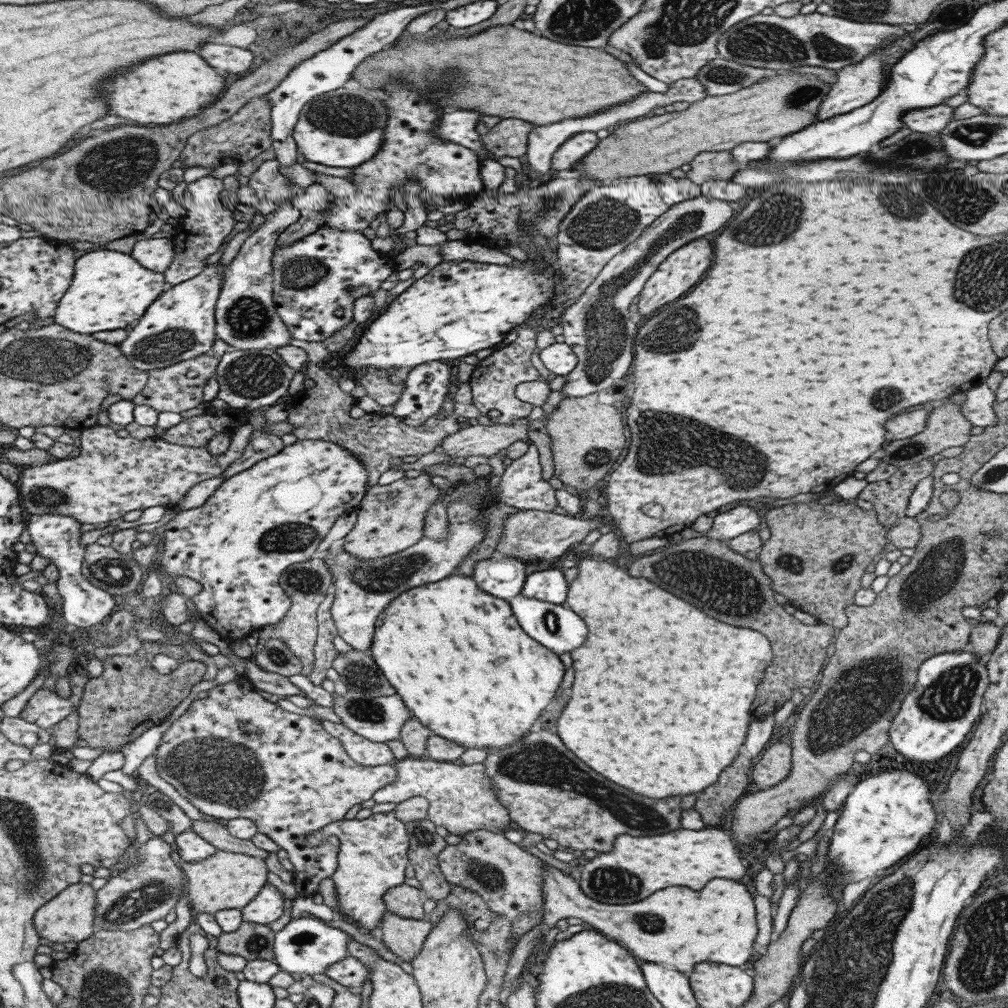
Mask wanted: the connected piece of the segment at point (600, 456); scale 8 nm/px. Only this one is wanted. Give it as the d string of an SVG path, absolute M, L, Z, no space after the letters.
M592 393L581 398L565 397L544 421L551 442L553 476L582 493L602 486L601 480L607 476L625 444L621 414L613 406L600 404L597 396Z

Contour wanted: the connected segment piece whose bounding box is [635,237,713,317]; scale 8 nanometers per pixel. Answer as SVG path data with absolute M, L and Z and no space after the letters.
M700 237L695 240L683 244L666 256L658 267L651 273L651 276L647 278L643 289L639 291L637 300L637 312L635 316L651 316L655 310L658 310L667 304L667 302L673 302L677 300L679 296L683 296L691 286L695 286L699 282L699 278L707 272L707 266L711 264L711 258L713 258L713 252L711 252L711 246L709 242Z

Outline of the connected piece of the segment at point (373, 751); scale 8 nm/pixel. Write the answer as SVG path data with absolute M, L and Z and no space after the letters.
M321 720L321 726L333 738L337 738L351 760L365 766L390 764L395 761L385 743L371 742L351 732L343 723Z

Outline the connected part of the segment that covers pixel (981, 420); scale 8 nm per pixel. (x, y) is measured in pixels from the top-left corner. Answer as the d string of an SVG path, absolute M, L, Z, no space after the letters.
M978 382L963 393L965 401L961 404L961 414L967 422L971 422L972 426L986 427L997 421L993 412L994 392L985 383Z

